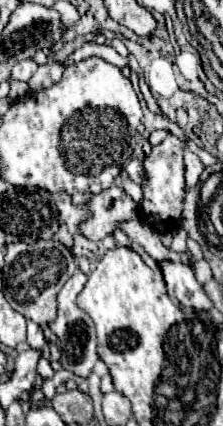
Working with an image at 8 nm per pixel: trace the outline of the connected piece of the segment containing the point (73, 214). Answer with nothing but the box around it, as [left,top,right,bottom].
[55,193,85,233]

